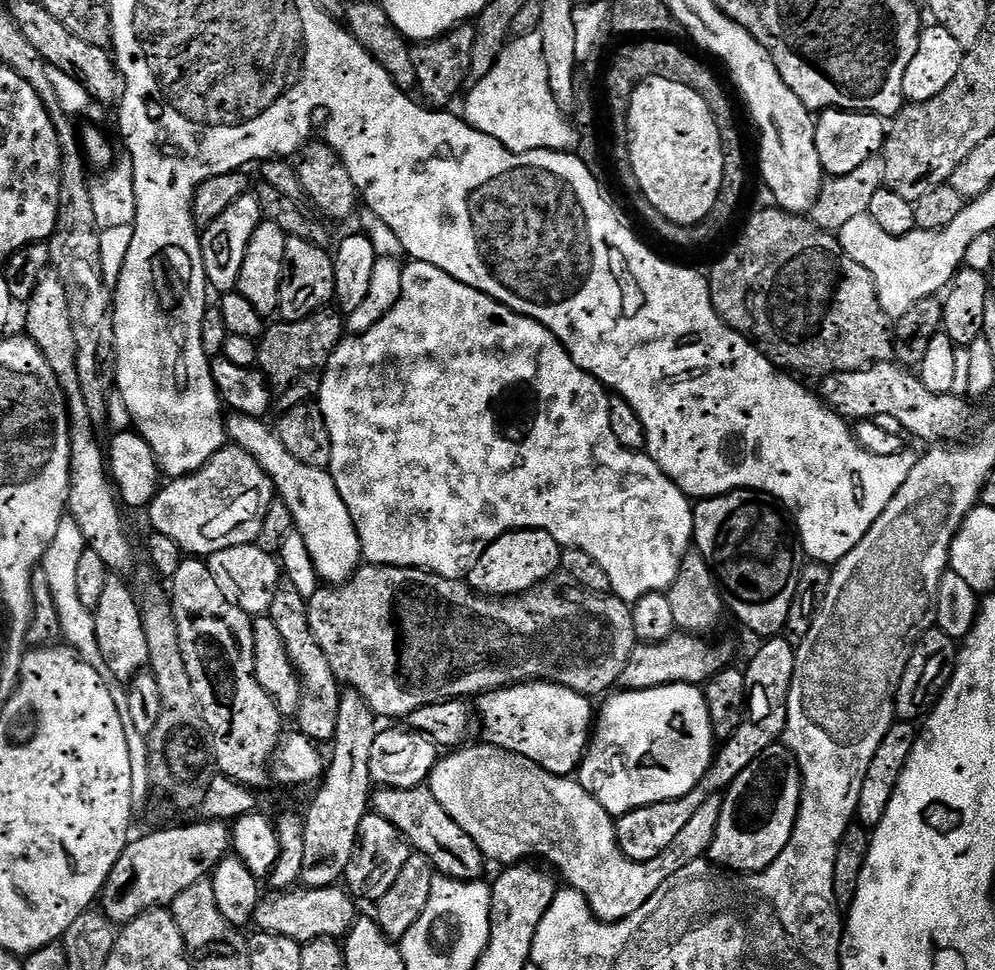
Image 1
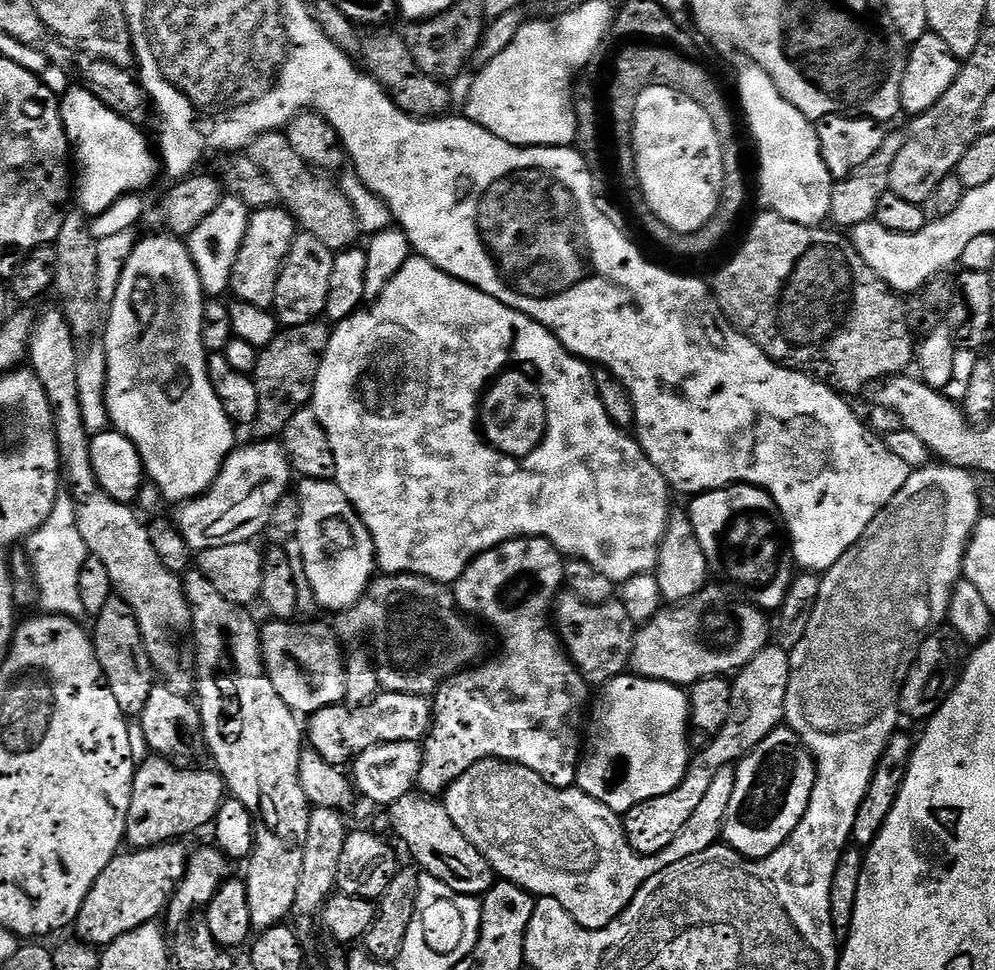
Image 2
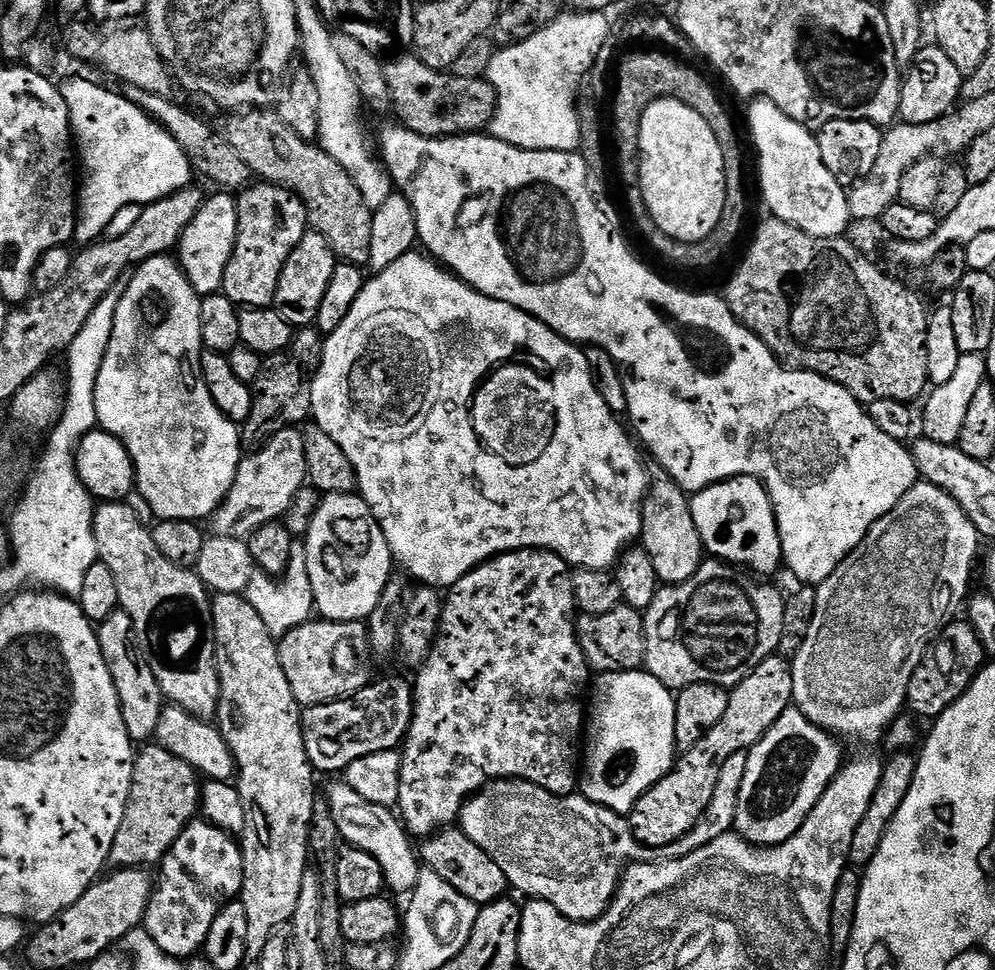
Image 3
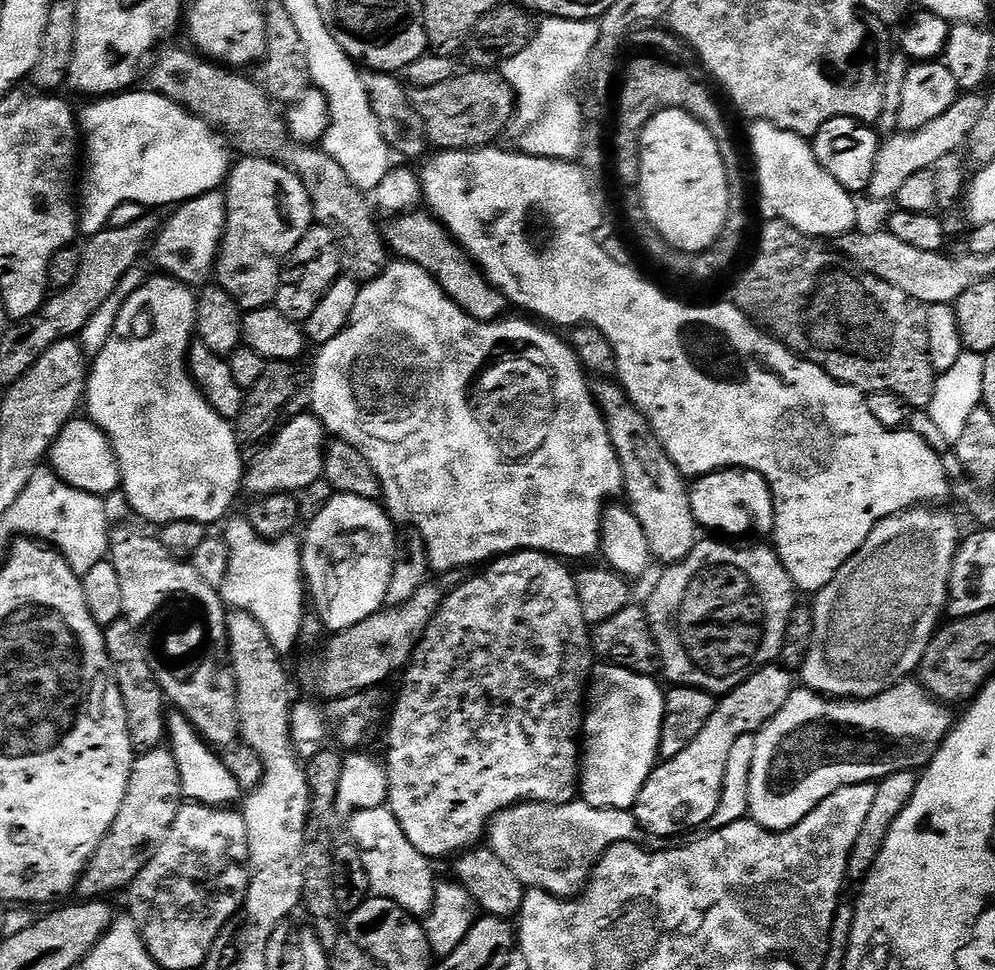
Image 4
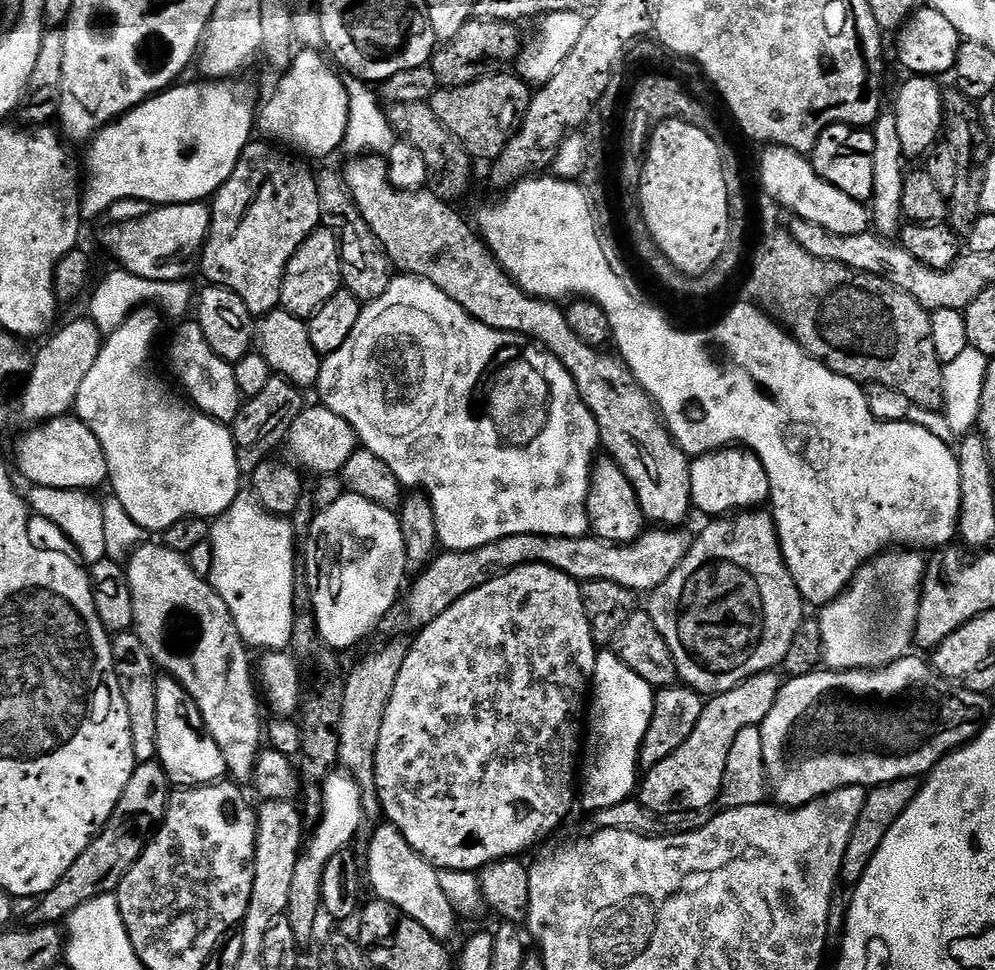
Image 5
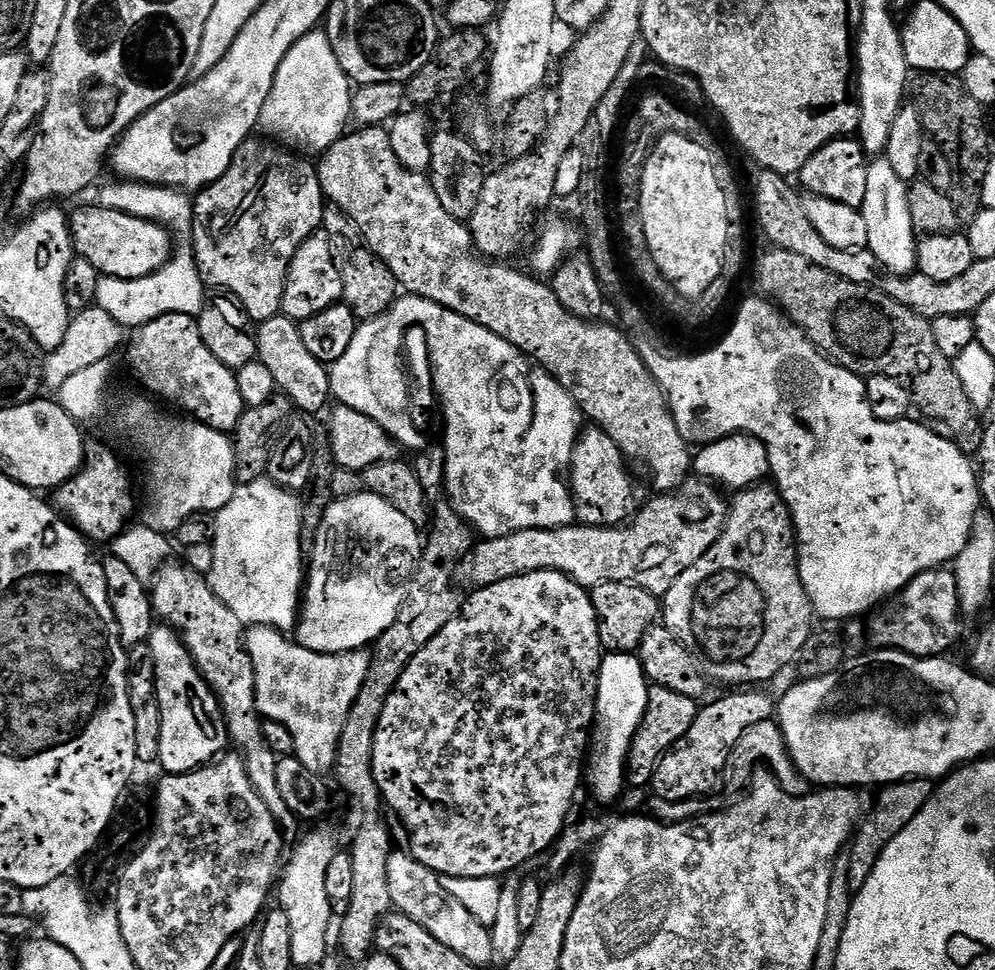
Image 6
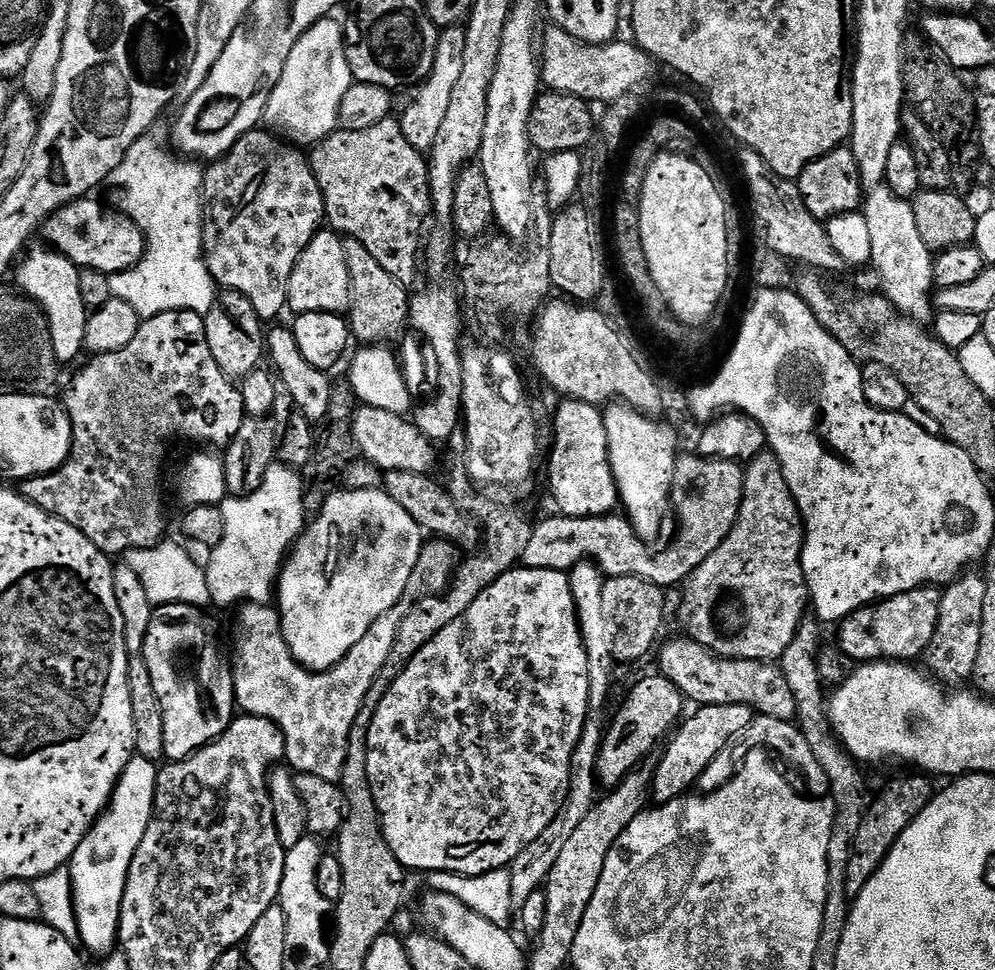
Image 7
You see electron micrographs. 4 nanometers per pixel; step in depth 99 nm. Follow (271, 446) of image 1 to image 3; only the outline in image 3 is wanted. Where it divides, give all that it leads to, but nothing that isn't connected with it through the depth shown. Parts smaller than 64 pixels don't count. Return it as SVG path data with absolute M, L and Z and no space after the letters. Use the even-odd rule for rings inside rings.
M359 494L325 495L302 541L305 544L306 570L310 574L315 611L326 620L367 621L382 597L387 580L394 573L392 551L386 542L386 534L382 534L382 526L378 526L367 502Z

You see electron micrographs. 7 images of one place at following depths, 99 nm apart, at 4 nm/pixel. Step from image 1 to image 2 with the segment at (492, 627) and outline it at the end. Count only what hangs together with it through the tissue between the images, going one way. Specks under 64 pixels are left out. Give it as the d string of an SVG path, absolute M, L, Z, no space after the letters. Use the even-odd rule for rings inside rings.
M399 572L397 576L377 575L364 599L359 600L347 612L339 613L338 620L338 632L345 641L352 640L355 636L372 635L372 640L376 643L374 657L380 687L386 692L428 696L435 693L445 680L473 667L483 657L480 655L484 652L484 636L475 628L477 625L457 609L456 596L451 587L425 576L411 576L408 572ZM565 591L554 605L554 627L561 644L568 651L568 659L576 665L584 679L592 686L603 686L615 676L625 675L632 663L632 651L638 631L632 623L626 606L610 604L584 604L573 592Z

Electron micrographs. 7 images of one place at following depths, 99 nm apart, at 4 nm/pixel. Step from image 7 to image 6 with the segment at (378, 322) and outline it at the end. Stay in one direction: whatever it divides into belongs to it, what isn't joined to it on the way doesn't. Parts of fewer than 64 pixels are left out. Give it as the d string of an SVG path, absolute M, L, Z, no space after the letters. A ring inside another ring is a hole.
M325 207L322 230L330 237L332 246L336 249L336 265L342 274L343 303L351 308L360 322L372 320L385 312L398 298L396 276L390 266L386 266L386 262L382 262L369 250L360 237L358 226L341 208Z

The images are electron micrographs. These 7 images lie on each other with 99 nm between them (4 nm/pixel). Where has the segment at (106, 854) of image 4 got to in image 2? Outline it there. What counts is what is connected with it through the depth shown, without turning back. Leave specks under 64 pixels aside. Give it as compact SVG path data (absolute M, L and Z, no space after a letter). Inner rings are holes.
M149 754L136 765L130 790L130 810L126 814L126 844L129 849L153 848L159 844L183 841L183 836L192 836L216 819L218 810L224 805L226 789L220 773L211 767L199 772L196 768L179 768L169 757Z

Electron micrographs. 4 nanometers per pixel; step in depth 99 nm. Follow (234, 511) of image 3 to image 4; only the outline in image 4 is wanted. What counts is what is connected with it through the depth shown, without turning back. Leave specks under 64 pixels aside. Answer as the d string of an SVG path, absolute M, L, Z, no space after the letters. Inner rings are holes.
M314 414L294 417L285 424L267 444L263 445L260 457L247 465L242 481L243 491L255 498L273 496L279 492L298 494L310 482L324 475L324 449L326 447L324 423Z

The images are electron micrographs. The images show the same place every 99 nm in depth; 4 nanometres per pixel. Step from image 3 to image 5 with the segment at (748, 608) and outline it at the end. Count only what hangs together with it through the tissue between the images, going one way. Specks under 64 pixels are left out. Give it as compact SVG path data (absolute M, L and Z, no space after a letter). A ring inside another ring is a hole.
M744 510L731 518L713 519L709 524L712 525L700 537L693 539L692 549L678 570L647 597L646 605L658 634L670 646L677 677L701 694L725 692L760 672L779 669L806 619L805 598L786 566L776 521L767 511Z

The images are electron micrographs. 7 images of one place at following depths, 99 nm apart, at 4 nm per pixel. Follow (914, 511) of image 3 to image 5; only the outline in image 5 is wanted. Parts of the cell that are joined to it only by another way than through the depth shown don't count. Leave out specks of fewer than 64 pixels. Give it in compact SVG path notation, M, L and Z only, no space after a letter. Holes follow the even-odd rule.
M896 550L893 556L881 555L873 559L860 569L851 584L829 604L819 609L818 623L822 642L824 643L823 663L829 669L838 672L853 672L859 668L873 669L885 668L898 662L913 651L916 644L916 623L920 613L920 599L924 593L924 580L926 577L926 564L919 551Z

